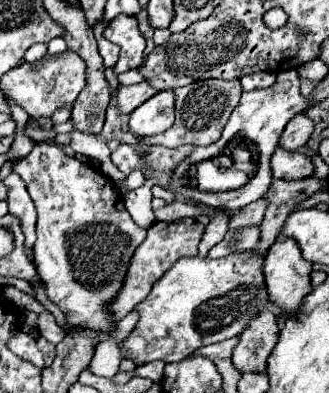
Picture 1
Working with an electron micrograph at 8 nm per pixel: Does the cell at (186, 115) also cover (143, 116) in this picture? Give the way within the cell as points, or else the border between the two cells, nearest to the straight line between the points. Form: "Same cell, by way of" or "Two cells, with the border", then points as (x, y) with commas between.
Two cells, with the border (139, 138), (162, 134), (174, 124), (176, 120), (174, 107), (176, 94), (174, 89)

